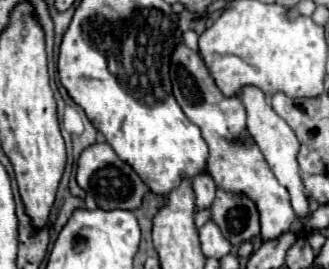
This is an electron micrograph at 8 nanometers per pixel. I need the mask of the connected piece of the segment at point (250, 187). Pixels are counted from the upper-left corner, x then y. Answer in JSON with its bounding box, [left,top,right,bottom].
[170,43,294,241]

